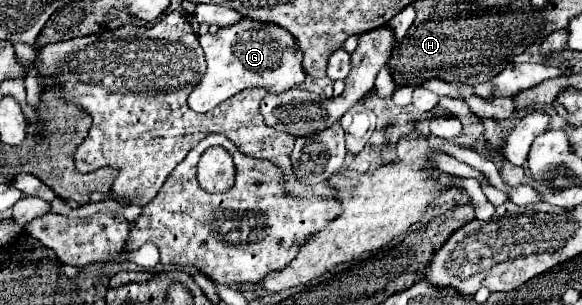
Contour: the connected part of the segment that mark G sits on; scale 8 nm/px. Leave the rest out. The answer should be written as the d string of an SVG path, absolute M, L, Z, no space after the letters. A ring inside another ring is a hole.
M242 20L236 26L220 28L216 34L200 36L200 46L206 54L208 70L202 82L192 90L188 104L196 112L208 112L244 88L264 86L274 94L290 90L304 82L302 56L292 34L276 24L262 24L256 20Z

